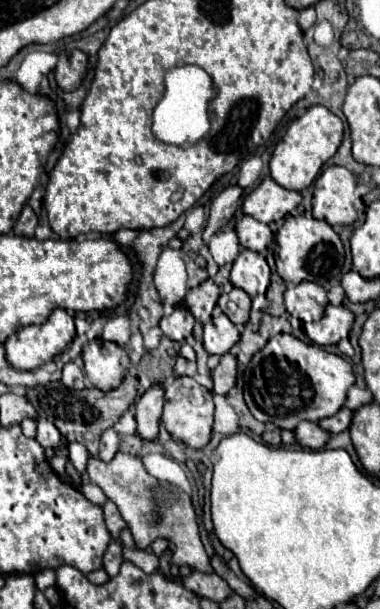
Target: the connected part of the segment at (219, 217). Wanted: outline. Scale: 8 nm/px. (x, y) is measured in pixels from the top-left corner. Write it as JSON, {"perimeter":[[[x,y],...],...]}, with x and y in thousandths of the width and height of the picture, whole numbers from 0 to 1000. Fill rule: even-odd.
{"perimeter":[[[616,304],[616,307],[589,310],[589,314],[563,327],[563,333],[558,333],[558,340],[553,340],[547,369],[542,369],[537,383],[532,383],[537,402],[547,402],[553,389],[558,389],[563,383],[574,383],[574,379],[611,360],[616,346],[621,346],[621,340],[626,340],[626,333],[632,333],[632,323],[637,323],[637,310],[632,310],[626,304]]]}

